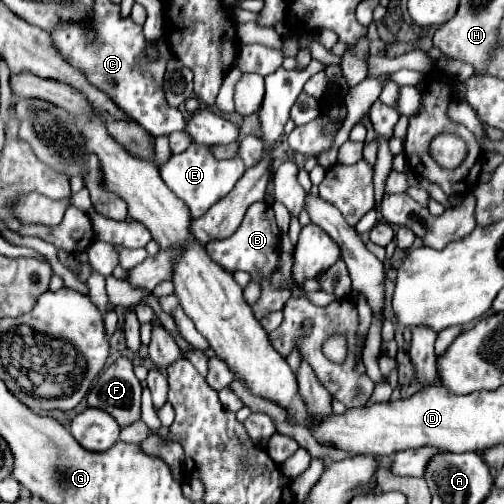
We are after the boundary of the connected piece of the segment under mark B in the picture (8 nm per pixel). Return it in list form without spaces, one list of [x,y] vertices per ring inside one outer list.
[[[263,201],[261,203],[253,203],[245,217],[243,223],[239,225],[239,229],[223,239],[223,241],[211,241],[211,245],[207,245],[207,255],[211,255],[211,259],[215,263],[219,263],[225,271],[247,271],[251,275],[251,279],[261,287],[261,297],[257,301],[257,311],[253,311],[253,315],[257,319],[283,309],[285,301],[291,297],[291,291],[287,291],[285,287],[277,287],[271,283],[273,273],[279,269],[281,265],[281,251],[279,251],[279,227],[275,223],[275,215],[273,209],[267,207]]]

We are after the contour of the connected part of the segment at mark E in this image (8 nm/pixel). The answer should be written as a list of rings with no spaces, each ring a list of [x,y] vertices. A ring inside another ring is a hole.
[[[191,143],[187,147],[187,151],[173,155],[163,167],[159,170],[160,176],[171,189],[171,191],[180,199],[184,200],[185,205],[189,207],[191,219],[201,217],[211,205],[215,205],[219,199],[223,199],[225,195],[231,193],[231,189],[235,187],[235,183],[239,181],[239,177],[245,173],[245,165],[243,161],[231,159],[231,161],[219,161],[211,155],[207,145],[199,145],[199,143]]]

